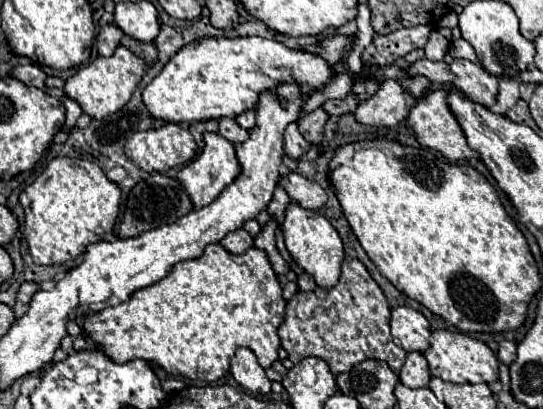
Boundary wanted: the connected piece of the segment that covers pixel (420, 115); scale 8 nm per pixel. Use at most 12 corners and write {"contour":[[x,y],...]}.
{"contour":[[433,90],[409,114],[423,146],[447,160],[479,158],[449,108]]}

